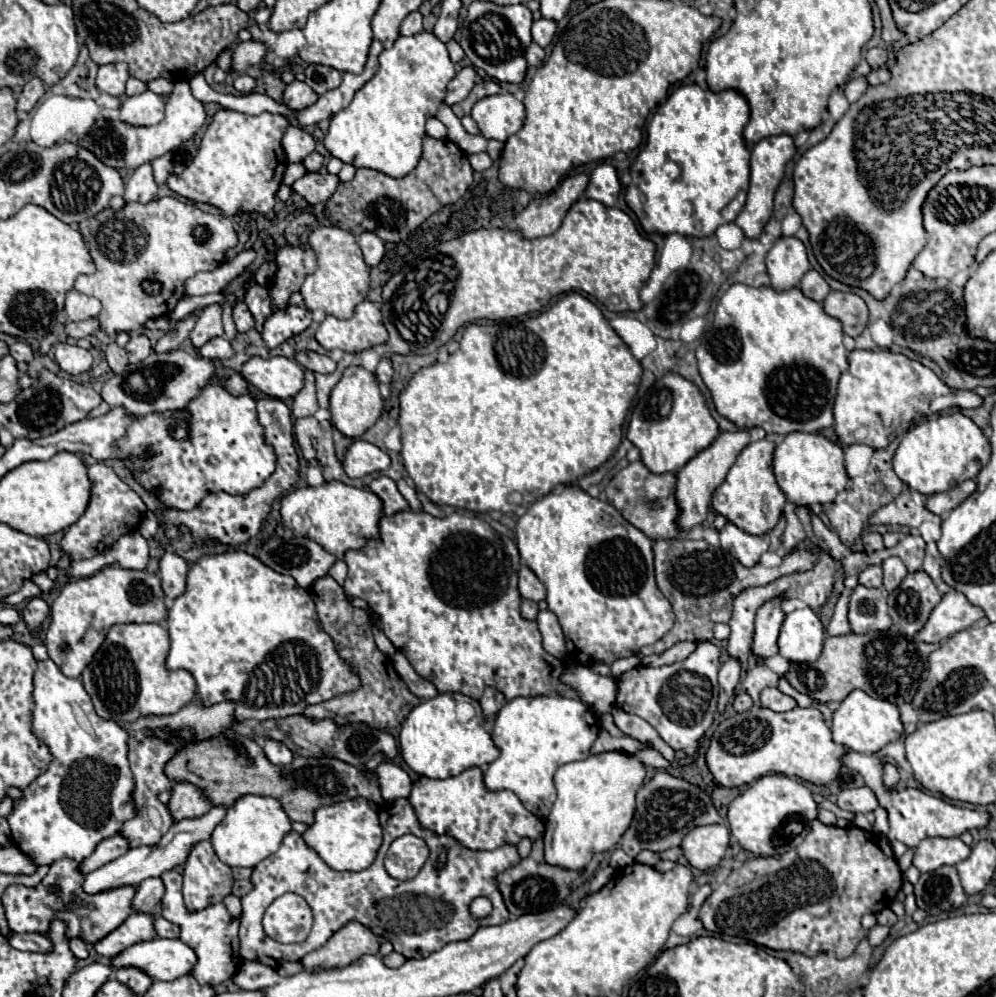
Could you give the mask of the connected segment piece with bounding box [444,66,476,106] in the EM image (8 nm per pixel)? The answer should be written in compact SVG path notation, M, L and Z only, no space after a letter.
M472 66L460 68L460 72L448 84L448 94L446 94L444 102L450 104L450 106L462 102L470 94L474 82L476 82L476 70Z

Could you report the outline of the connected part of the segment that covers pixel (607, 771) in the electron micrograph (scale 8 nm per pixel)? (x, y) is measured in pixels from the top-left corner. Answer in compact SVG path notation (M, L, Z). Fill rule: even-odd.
M606 752L560 766L554 774L558 798L546 818L544 860L564 870L582 870L592 854L614 850L634 816L634 796L644 782L644 766L636 756Z

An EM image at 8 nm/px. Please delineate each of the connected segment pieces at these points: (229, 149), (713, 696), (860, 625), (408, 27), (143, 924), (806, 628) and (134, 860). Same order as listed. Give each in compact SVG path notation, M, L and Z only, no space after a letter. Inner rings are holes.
M220 110L206 128L192 164L182 174L172 174L166 184L188 200L220 208L226 216L238 212L268 214L276 204L276 192L286 170L282 136L288 126L290 124L282 114L262 112L250 116L234 110Z
M700 642L698 650L682 662L674 662L670 666L660 668L632 668L618 676L616 706L652 724L658 736L672 750L684 750L690 756L694 756L698 750L698 740L714 722L718 706L718 666L718 648L710 642Z
M856 586L850 596L848 620L856 634L884 632L892 626L884 594L880 590L864 586Z
M414 12L414 14L408 14L404 20L402 20L402 26L400 26L400 34L402 36L416 36L420 34L424 28L422 28L422 16L420 12Z
M130 914L116 930L106 934L102 940L94 944L94 950L100 956L110 958L110 954L118 954L118 950L124 950L126 946L142 940L154 938L154 928L152 928L152 914Z
M806 606L784 618L778 636L780 654L790 662L814 662L822 652L824 628L820 618Z
M214 806L202 818L182 820L182 822L172 824L170 830L162 836L162 840L160 840L158 846L154 846L154 848L148 848L148 846L132 848L122 858L116 858L114 862L108 862L106 866L102 866L102 868L86 874L84 882L82 882L82 890L86 894L100 894L104 890L114 890L114 888L120 888L120 886L138 886L146 878L160 876L162 870L172 870L176 864L184 864L186 854L190 852L190 846L194 846L194 842L208 840L210 834L212 834L212 830L214 830L214 826L224 818L224 812L226 812L224 808Z

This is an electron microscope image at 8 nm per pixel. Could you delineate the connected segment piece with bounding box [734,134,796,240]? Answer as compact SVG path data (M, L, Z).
M780 134L780 136L770 136L760 140L754 148L752 148L752 156L750 156L750 190L748 190L748 198L744 204L744 210L738 214L738 218L734 220L734 224L738 228L742 228L744 236L750 240L756 240L762 230L764 224L768 222L768 218L772 216L772 206L774 206L774 194L778 184L782 182L784 176L784 168L786 162L794 156L796 148L794 148L794 140L792 136Z

